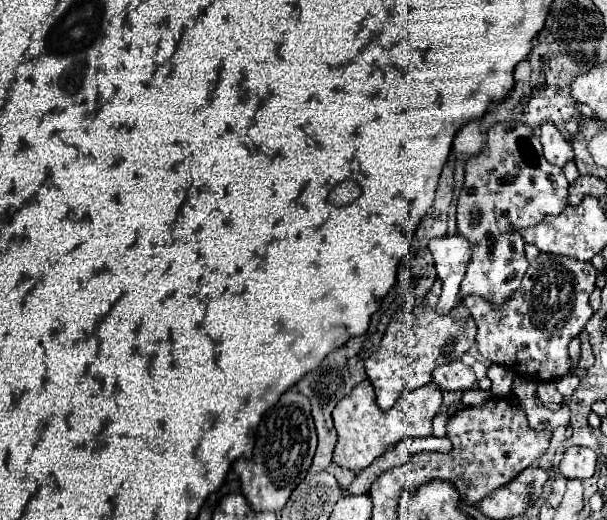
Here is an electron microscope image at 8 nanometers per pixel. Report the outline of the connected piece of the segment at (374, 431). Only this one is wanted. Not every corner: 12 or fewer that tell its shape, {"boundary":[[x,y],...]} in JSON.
{"boundary":[[361,381],[333,409],[333,461],[361,471],[401,439],[433,435],[431,381],[389,411]]}

